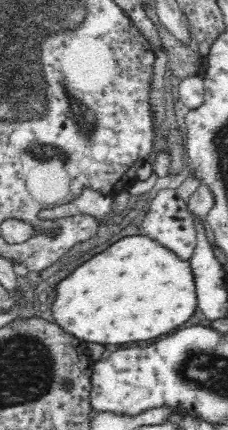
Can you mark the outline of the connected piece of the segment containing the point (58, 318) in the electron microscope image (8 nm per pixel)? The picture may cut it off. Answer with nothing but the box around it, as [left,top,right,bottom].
[49,236,195,345]

